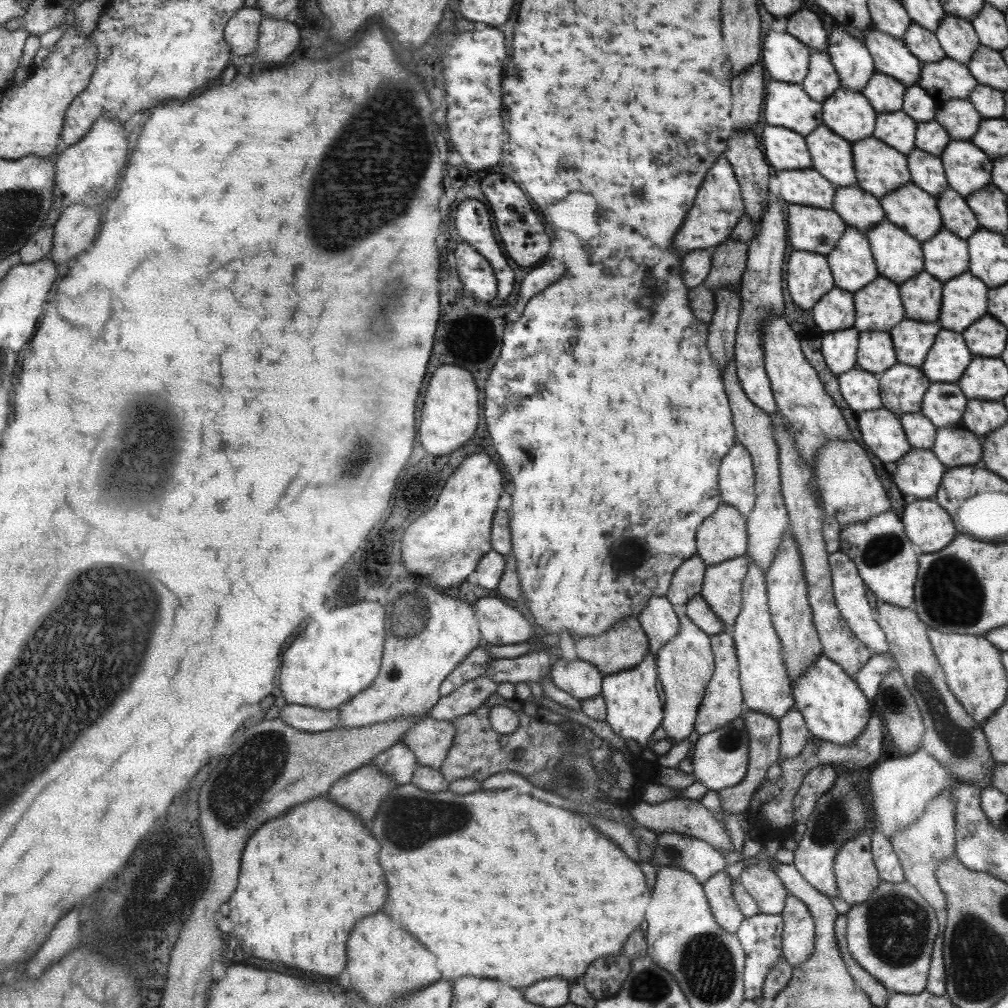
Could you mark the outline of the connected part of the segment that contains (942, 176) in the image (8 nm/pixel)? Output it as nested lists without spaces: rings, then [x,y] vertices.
[[[916,148],[908,155],[908,163],[913,183],[930,195],[938,198],[949,188],[944,163],[940,156]]]

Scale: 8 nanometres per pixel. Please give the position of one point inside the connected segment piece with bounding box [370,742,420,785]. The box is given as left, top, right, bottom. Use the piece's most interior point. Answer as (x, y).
(399, 762)

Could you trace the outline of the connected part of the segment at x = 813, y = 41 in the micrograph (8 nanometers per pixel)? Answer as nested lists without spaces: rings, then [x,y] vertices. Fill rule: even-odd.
[[[802,8],[787,20],[786,33],[800,39],[812,52],[827,52],[829,49],[829,34],[824,29],[823,22],[813,11]]]

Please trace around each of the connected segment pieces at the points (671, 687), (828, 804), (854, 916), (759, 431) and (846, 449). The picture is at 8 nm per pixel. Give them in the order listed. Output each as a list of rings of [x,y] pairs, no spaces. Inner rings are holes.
[[[677,605],[676,609],[679,614],[680,623],[682,624],[681,630],[677,636],[670,640],[668,644],[664,645],[657,654],[658,674],[662,674],[662,686],[664,689],[664,696],[666,697],[666,714],[662,726],[667,730],[669,736],[668,739],[662,738],[662,740],[656,742],[651,738],[648,740],[647,748],[652,750],[658,757],[668,753],[673,745],[677,745],[680,741],[689,737],[692,731],[695,730],[697,714],[701,702],[705,698],[706,689],[716,669],[716,656],[713,654],[712,636],[705,634],[705,632],[697,626],[697,623],[686,614],[685,605]]]
[[[848,773],[841,775],[835,781],[835,785],[823,794],[816,803],[816,808],[812,811],[808,822],[805,822],[807,829],[802,840],[797,842],[794,852],[793,865],[798,872],[809,882],[818,892],[828,896],[839,896],[836,871],[833,869],[837,850],[855,837],[858,831],[868,824],[868,808],[862,802],[864,796],[854,788],[854,782],[848,778]]]
[[[881,881],[868,900],[852,905],[847,915],[846,938],[850,956],[890,993],[926,991],[934,940],[938,936],[936,911],[908,881]]]
[[[730,361],[723,370],[725,374],[726,391],[728,392],[729,402],[733,413],[733,422],[737,427],[737,439],[742,446],[752,455],[753,466],[756,470],[756,492],[757,502],[748,519],[748,535],[750,559],[761,567],[764,575],[773,565],[774,558],[777,557],[781,547],[782,537],[785,531],[789,530],[788,507],[785,505],[785,498],[781,490],[781,459],[780,446],[776,443],[776,435],[773,433],[773,419],[766,411],[755,404],[745,393],[741,385],[741,379],[737,375],[737,362]]]
[[[833,438],[817,452],[814,474],[818,492],[827,518],[834,518],[841,527],[865,522],[892,510],[892,502],[884,490],[880,477],[876,476],[870,458],[856,441]]]

